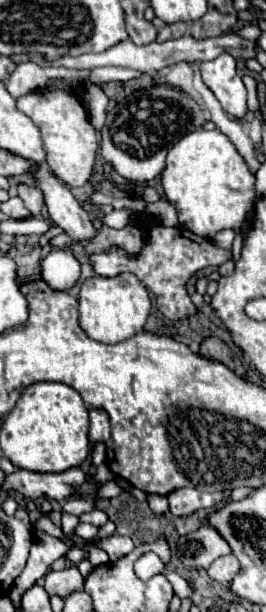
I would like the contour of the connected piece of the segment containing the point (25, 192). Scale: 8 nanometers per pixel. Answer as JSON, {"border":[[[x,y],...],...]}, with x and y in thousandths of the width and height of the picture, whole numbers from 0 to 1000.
{"border":[[[90,299],[68,302],[68,322],[90,328],[90,335],[113,342],[120,351],[150,351],[150,342],[165,335],[165,319],[143,306],[105,306]]]}

